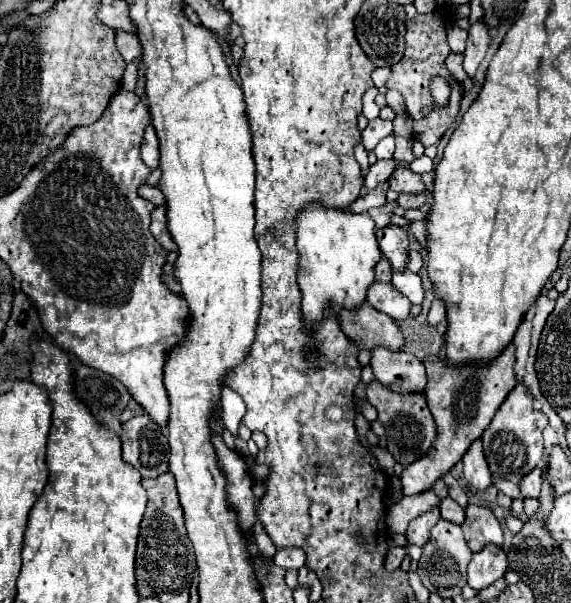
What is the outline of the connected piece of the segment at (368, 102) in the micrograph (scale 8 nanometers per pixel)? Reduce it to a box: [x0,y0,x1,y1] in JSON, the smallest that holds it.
[362,87,380,120]

